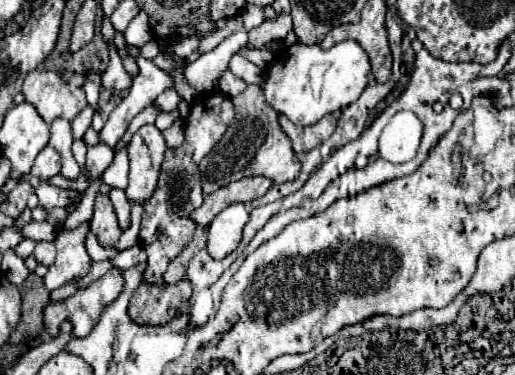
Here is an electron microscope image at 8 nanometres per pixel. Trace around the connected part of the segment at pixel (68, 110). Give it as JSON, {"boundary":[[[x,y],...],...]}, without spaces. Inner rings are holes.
{"boundary":[[[34,70],[26,76],[22,92],[26,102],[34,104],[48,124],[52,124],[54,118],[66,118],[72,122],[76,114],[88,106],[82,84],[84,74],[74,74],[66,84],[56,72]]]}

